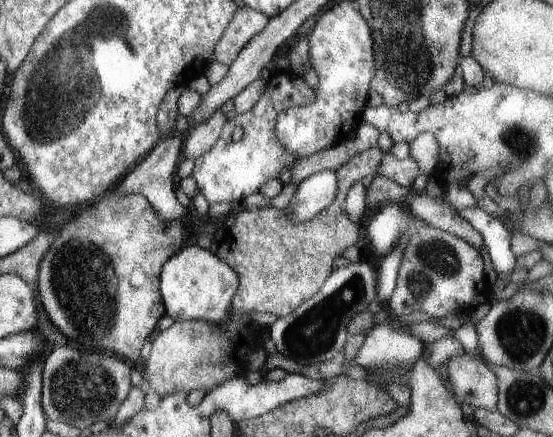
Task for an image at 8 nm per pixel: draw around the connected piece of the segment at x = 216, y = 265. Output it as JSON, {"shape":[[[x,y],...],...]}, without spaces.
{"shape":[[[197,245],[178,249],[164,263],[159,276],[159,291],[166,315],[175,321],[200,319],[208,324],[227,323],[238,287],[238,273],[210,250]]]}

